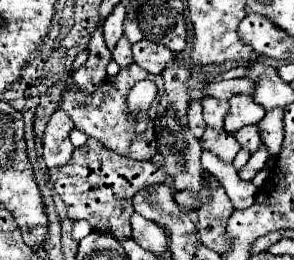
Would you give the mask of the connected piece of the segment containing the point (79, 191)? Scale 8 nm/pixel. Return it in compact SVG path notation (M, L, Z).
M91 137L83 147L77 147L73 151L69 163L65 163L61 169L53 169L51 173L51 183L65 201L69 217L73 221L85 219L91 223L95 231L109 233L113 237L121 237L121 235L131 237L129 217L133 215L133 195L139 189L163 181L165 181L165 171L159 171L155 163L127 159L119 153L113 153L101 141Z

